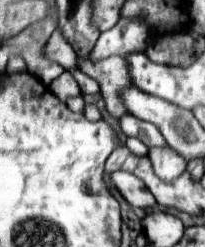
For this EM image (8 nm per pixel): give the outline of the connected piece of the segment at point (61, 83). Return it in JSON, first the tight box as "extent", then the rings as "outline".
{"extent":[49,72,81,102],"outline":[[[63,72],[59,78],[55,78],[55,80],[49,84],[49,90],[51,90],[59,100],[63,100],[63,102],[65,102],[69,96],[81,94],[79,84],[77,84],[75,78],[71,76],[71,72]]]}

